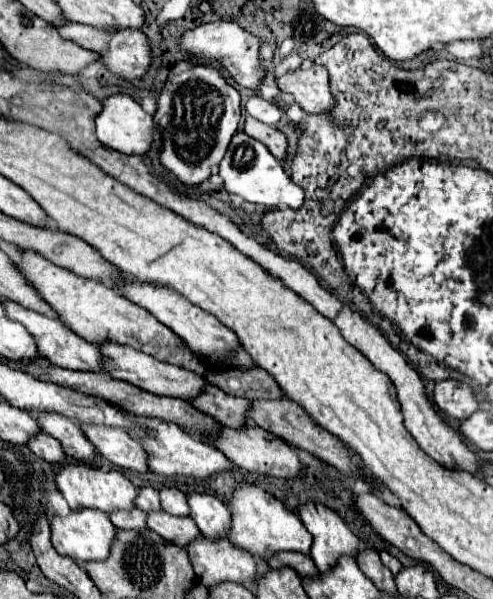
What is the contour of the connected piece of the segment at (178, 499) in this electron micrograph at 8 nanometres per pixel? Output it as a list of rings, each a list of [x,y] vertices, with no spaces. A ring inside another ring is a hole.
[[[161,489],[159,495],[161,495],[163,511],[167,511],[169,515],[177,515],[177,517],[189,517],[187,497],[179,489]]]

